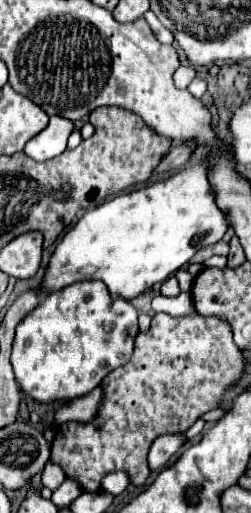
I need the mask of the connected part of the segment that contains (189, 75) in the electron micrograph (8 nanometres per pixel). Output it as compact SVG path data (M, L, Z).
M181 65L181 67L175 71L175 85L177 85L179 89L187 89L193 77L195 77L195 71L193 71L191 67L187 67L187 65Z

